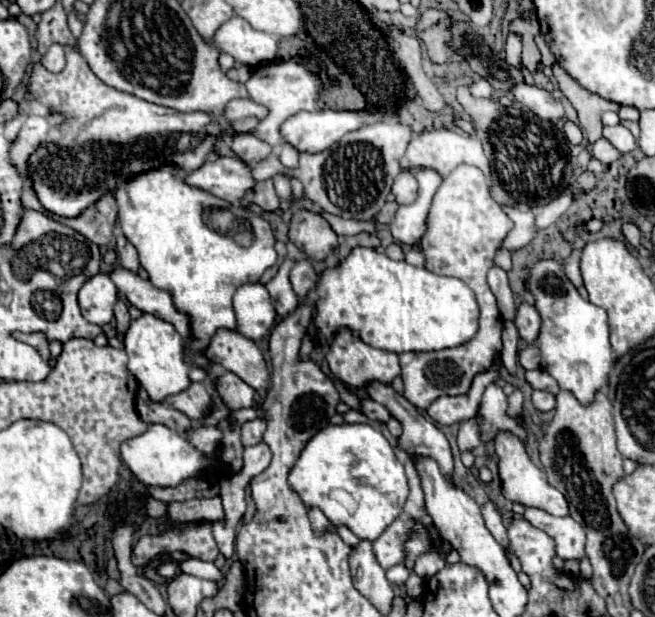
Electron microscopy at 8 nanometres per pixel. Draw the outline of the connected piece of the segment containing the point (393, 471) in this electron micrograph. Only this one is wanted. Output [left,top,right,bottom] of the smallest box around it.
[288,424,408,540]

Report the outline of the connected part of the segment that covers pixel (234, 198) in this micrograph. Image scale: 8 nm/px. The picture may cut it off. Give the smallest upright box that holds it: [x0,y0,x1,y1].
[186,156,256,204]

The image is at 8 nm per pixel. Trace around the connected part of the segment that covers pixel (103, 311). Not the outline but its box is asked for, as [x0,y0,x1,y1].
[78,272,116,326]

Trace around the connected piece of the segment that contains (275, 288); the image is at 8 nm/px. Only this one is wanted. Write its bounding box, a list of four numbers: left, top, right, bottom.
[266,260,298,318]

